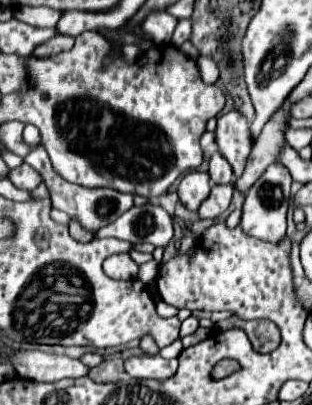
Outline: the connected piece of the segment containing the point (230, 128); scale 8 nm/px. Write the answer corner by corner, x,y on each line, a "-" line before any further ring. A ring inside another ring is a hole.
229,111
217,119
215,143
219,153
233,167
235,177
241,177
253,141
249,137
249,123
239,111

